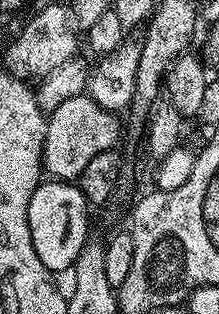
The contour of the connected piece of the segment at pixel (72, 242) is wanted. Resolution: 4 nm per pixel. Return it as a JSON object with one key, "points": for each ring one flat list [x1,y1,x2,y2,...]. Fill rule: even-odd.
{"points":[[70,180,39,182,28,204,28,232,32,232,32,248,40,256,40,264,52,272,69,271,86,247,90,230,88,203,82,191],[87,210,87,211,86,211]]}

